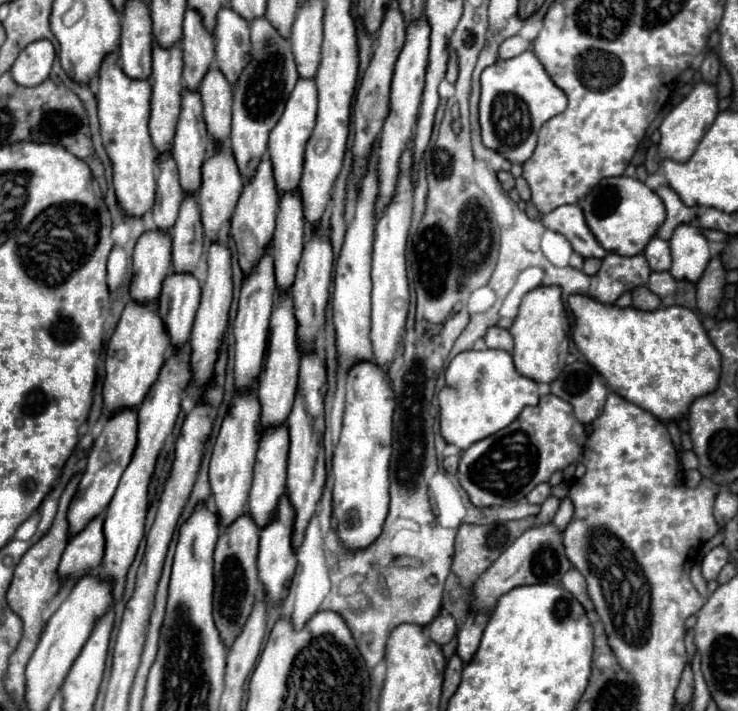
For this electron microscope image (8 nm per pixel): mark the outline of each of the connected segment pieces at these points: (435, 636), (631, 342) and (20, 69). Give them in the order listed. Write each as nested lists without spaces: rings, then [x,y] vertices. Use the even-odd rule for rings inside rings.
[[[443,611],[441,615],[437,615],[437,617],[429,623],[427,633],[429,633],[429,637],[431,637],[437,645],[445,645],[445,643],[449,643],[449,641],[455,637],[455,633],[457,633],[455,619],[453,619],[449,613]]]
[[[569,297],[567,303],[575,317],[573,343],[589,365],[605,377],[609,389],[651,411],[659,421],[679,419],[693,399],[715,391],[721,357],[695,311],[679,305],[641,311],[599,305],[593,297]]]
[[[35,41],[19,53],[15,65],[11,67],[13,81],[23,87],[35,87],[41,85],[49,73],[51,65],[55,61],[55,49],[51,41]]]

